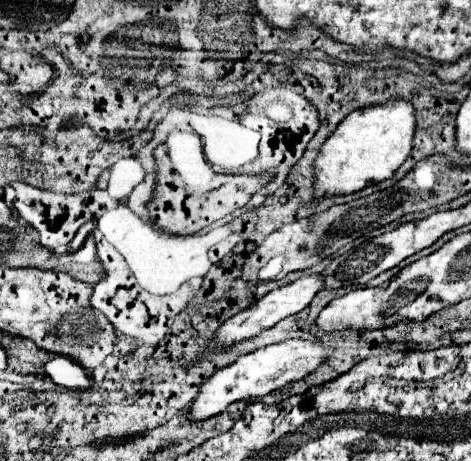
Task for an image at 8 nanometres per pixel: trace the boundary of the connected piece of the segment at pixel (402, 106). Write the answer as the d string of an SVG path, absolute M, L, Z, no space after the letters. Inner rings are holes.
M398 96L384 104L354 110L340 122L336 132L322 144L318 152L318 158L314 162L316 198L350 194L370 184L392 178L392 174L410 156L414 136L416 136L416 108Z

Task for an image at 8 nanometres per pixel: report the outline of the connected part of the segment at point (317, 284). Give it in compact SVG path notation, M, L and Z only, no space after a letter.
M310 274L310 276L298 278L298 280L294 280L294 282L286 284L286 286L282 286L282 288L276 288L276 290L268 292L268 294L262 296L260 300L252 302L246 310L242 310L240 314L232 316L230 320L226 320L226 322L218 328L216 342L208 342L208 346L210 346L210 348L216 346L216 344L220 344L220 346L232 346L234 342L252 338L252 336L256 336L258 332L262 332L264 328L270 328L270 326L274 326L276 322L284 320L286 316L292 316L292 314L304 310L304 308L312 302L312 298L324 288L324 280L326 280L324 274Z

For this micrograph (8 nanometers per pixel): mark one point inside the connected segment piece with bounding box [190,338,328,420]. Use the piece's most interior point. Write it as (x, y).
(267, 369)

